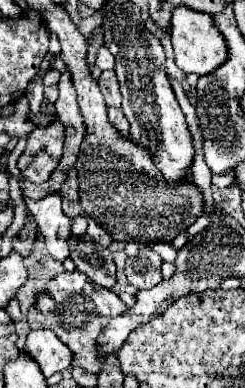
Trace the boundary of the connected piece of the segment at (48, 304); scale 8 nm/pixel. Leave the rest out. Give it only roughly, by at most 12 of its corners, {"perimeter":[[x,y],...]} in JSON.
{"perimeter":[[48,292],[36,298],[36,308],[44,312],[44,316],[52,316],[56,310],[54,300]]}

